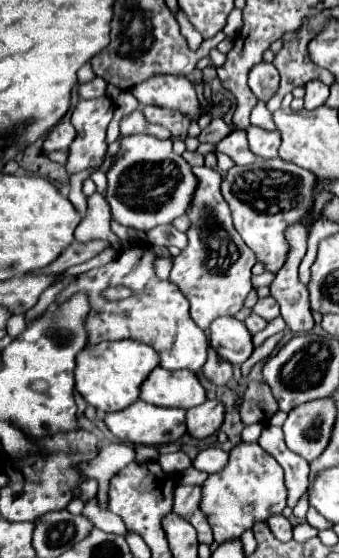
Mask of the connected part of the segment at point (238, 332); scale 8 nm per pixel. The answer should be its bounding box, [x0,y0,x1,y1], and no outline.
[210,317,252,365]

